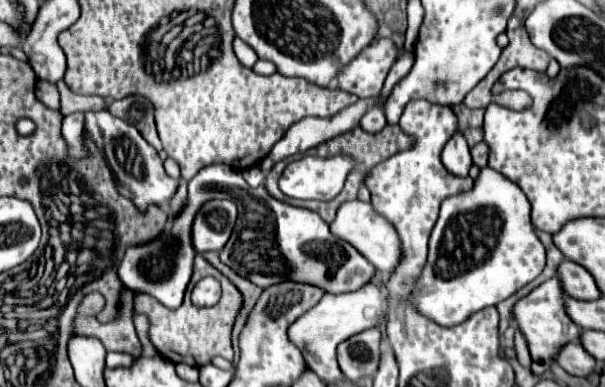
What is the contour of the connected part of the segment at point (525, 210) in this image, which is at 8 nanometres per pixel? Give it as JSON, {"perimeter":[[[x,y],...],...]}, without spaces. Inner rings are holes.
{"perimeter":[[[489,167],[481,169],[469,193],[447,197],[441,203],[441,213],[429,239],[429,259],[415,281],[409,305],[435,321],[441,327],[455,327],[473,313],[497,305],[511,297],[517,289],[531,283],[545,267],[545,247],[535,235],[531,223],[531,205],[519,187]]]}

